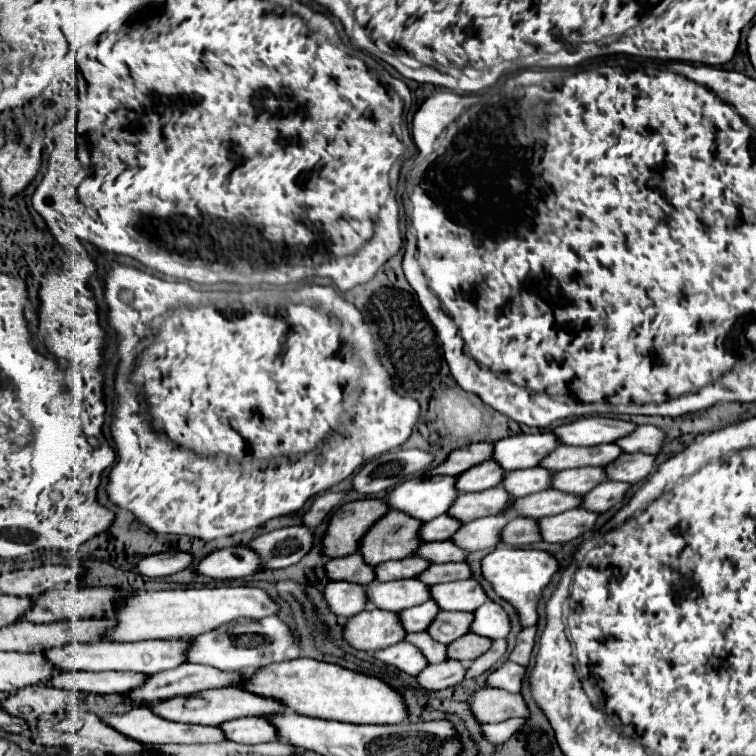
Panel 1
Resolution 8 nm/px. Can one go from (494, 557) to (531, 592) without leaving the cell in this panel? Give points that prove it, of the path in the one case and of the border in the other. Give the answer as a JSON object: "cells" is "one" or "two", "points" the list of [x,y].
{"cells":"one","points":[[509,579]]}

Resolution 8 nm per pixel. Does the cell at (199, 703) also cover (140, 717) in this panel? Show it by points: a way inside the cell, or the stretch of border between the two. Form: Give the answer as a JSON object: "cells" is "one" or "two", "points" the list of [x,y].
{"cells":"two","points":[[150,708],[157,716],[161,716],[161,718],[165,718],[165,720],[187,724],[196,724],[201,726],[218,726]]}

